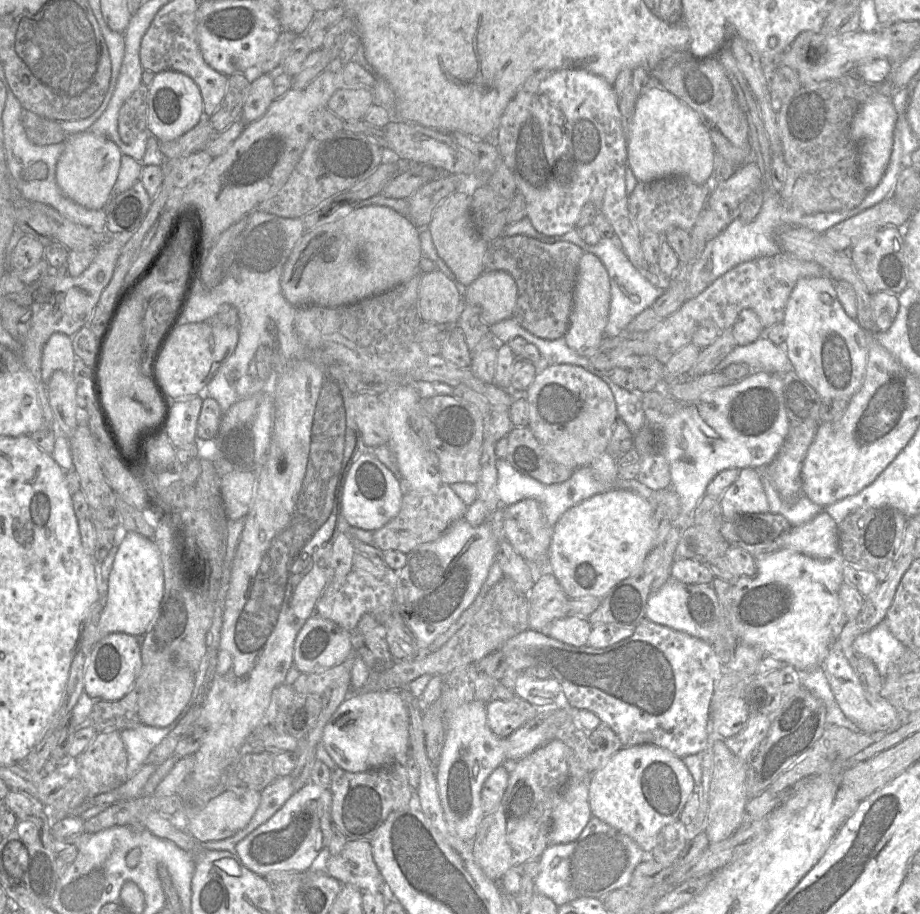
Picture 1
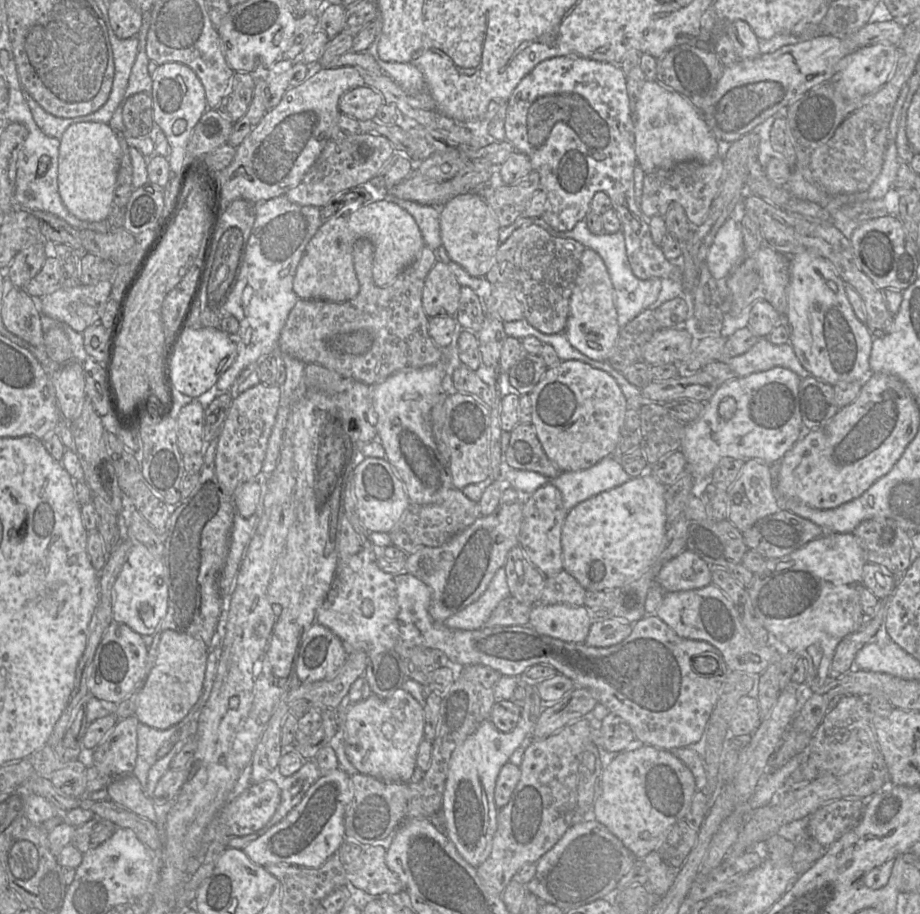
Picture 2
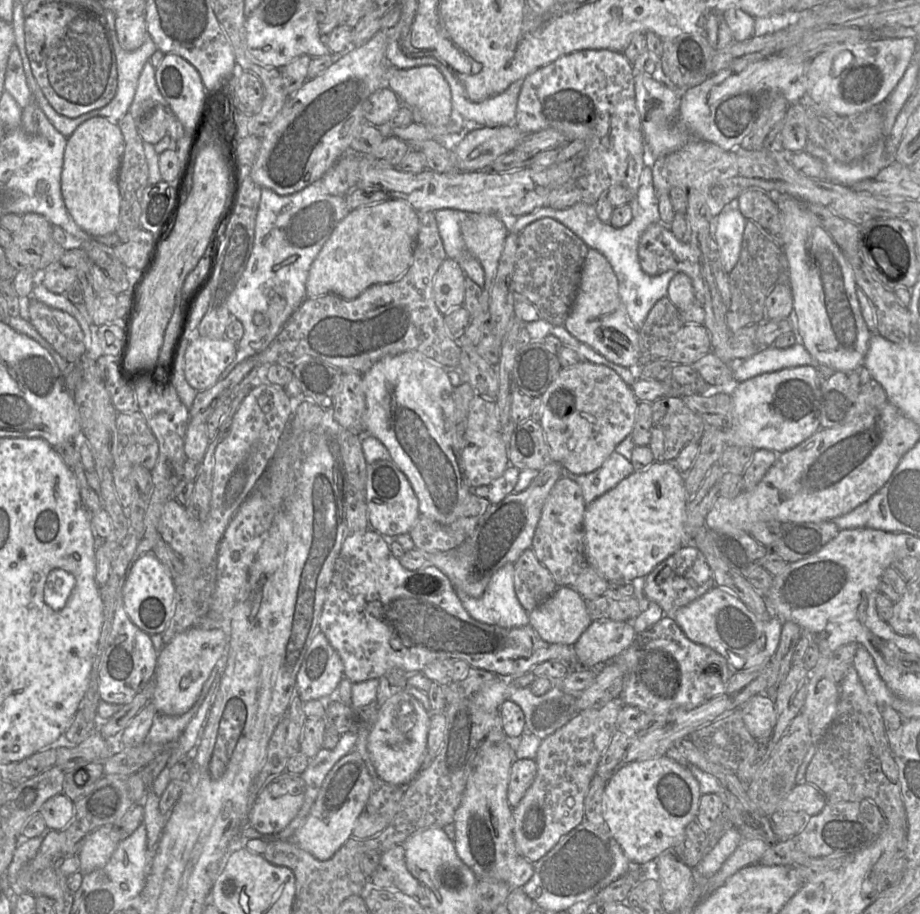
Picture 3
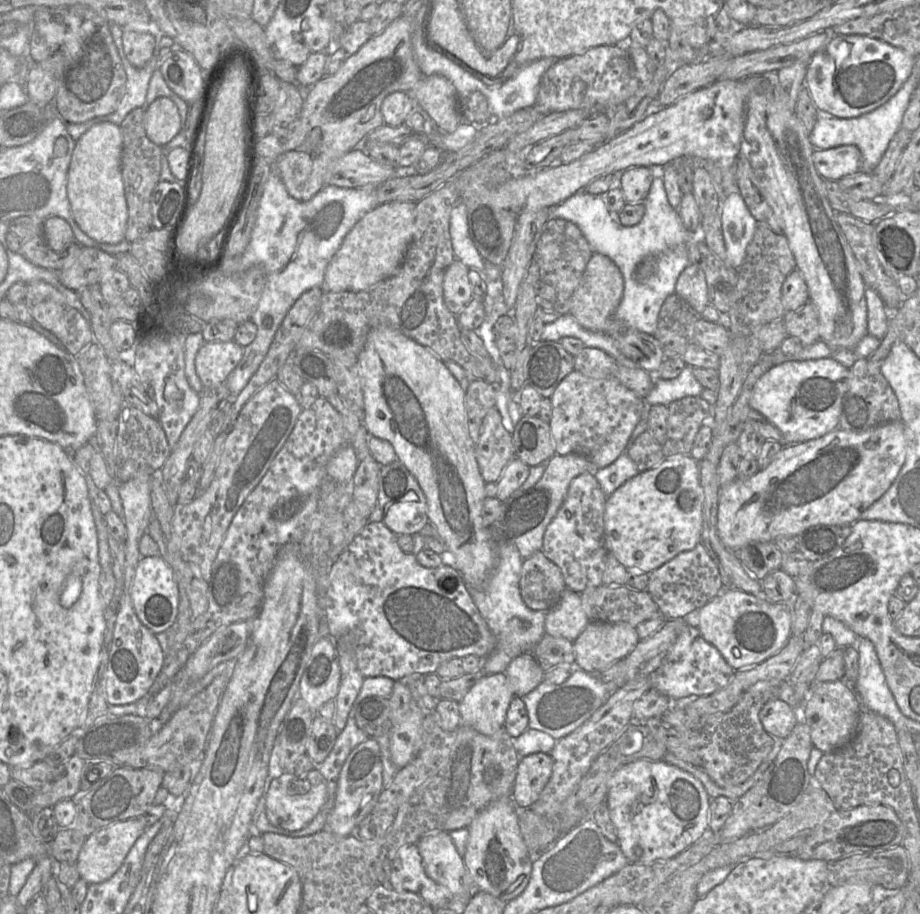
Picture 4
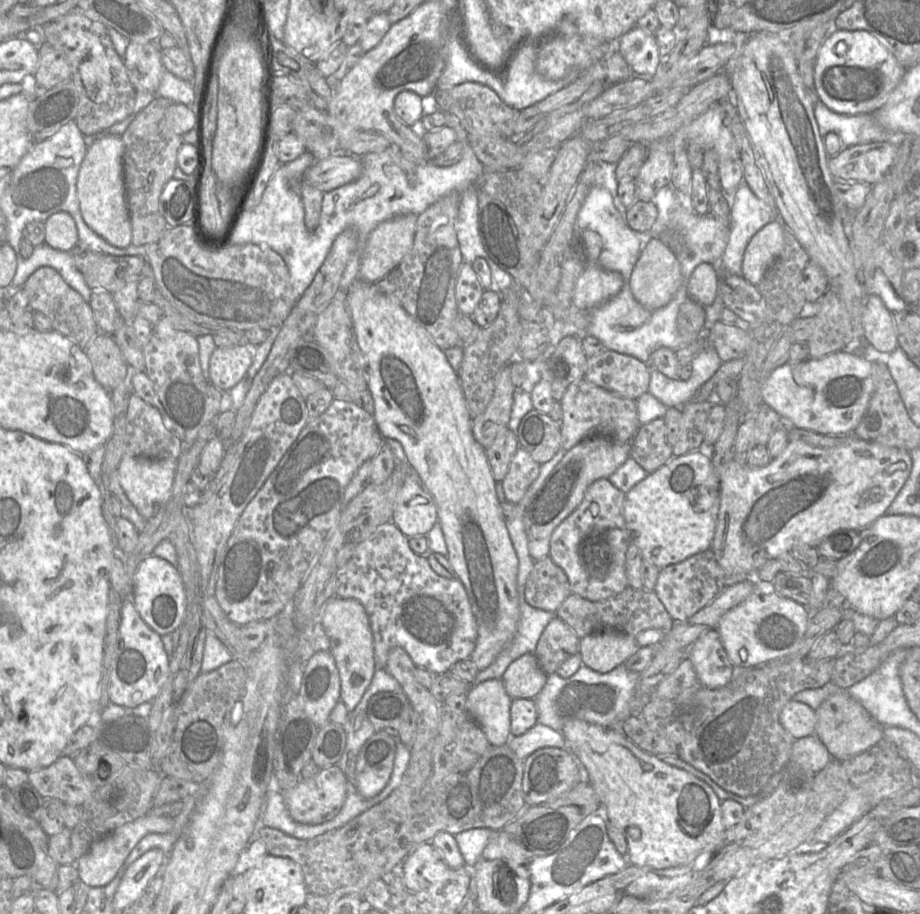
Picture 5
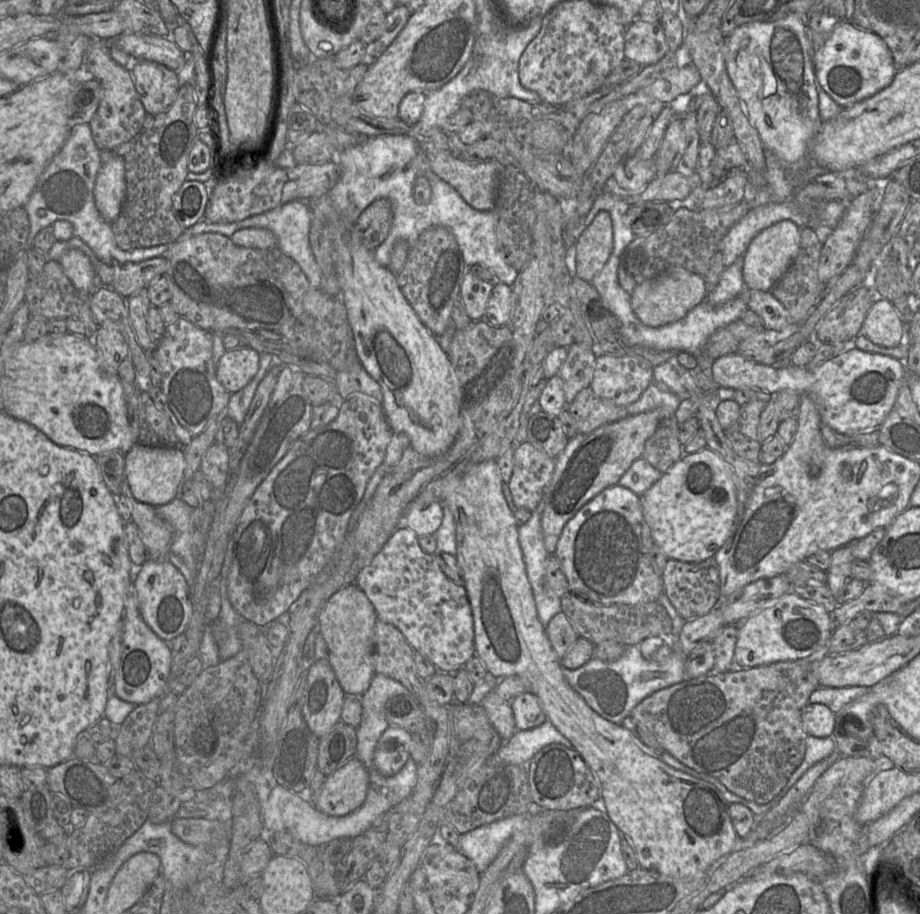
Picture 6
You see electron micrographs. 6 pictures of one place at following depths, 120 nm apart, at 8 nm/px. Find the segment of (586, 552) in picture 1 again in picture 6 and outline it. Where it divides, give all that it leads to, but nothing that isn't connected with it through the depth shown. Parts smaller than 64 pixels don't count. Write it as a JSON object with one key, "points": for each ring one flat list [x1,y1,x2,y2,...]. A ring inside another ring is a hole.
{"points":[[705,447,696,453,683,455,641,495,641,504,652,538,668,559,689,563,702,562,713,558,733,533,737,513,734,471,722,457]]}

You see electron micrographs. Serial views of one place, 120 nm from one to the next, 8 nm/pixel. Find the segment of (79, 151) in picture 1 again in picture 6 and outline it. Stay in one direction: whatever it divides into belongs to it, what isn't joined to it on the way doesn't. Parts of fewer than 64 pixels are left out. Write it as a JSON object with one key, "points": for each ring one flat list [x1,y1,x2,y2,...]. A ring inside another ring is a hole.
{"points":[[102,152,102,165,94,185,94,200,102,217,112,224,122,211,126,198,124,158]]}

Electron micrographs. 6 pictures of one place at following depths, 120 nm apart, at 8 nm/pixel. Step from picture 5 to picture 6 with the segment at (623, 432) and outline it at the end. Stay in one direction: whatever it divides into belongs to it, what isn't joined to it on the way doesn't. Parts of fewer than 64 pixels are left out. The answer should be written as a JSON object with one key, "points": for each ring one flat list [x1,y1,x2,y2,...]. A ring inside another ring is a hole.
{"points":[[591,387,581,390,566,410,575,420,578,434,590,434,603,425,629,415,625,406,617,406,600,398]]}

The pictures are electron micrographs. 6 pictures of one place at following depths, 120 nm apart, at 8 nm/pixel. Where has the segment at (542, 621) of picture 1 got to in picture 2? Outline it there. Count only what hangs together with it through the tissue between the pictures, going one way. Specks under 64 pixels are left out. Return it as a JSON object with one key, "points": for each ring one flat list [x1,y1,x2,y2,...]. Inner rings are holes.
{"points":[[562,570,558,574,546,577,539,604,566,604,583,606,587,590,569,573]]}

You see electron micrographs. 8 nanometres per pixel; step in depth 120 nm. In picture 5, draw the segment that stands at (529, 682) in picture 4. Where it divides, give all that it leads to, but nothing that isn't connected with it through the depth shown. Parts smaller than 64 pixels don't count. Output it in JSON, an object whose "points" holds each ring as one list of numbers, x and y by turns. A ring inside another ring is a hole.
{"points":[[525,653,510,663,501,680,512,699,534,699,546,683,546,674,535,654]]}

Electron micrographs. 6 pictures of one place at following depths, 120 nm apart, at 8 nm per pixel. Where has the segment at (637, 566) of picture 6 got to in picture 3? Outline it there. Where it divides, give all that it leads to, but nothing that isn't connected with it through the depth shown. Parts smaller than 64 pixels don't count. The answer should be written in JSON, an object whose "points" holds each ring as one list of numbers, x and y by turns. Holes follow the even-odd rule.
{"points":[[564,477,555,483,544,502,531,549,540,563,549,570,558,586,572,586,580,573,589,566,585,553,586,507,579,484]]}

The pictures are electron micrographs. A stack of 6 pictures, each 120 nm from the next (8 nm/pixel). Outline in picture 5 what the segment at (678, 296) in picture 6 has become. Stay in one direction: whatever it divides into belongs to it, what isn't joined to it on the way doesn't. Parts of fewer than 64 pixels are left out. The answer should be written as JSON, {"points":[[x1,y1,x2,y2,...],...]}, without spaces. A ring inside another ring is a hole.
{"points":[[653,238,641,251,632,270,629,284,634,298,644,308,652,311,667,305,685,282,680,263,673,251,660,239]]}

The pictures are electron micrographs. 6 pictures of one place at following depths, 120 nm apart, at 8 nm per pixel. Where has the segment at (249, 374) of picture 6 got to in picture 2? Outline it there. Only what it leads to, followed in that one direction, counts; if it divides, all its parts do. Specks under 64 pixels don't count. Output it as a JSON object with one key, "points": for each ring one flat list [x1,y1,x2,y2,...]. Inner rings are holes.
{"points":[[186,327,177,340,168,363,170,386,193,399,204,393,214,393,220,376,236,357,235,338,220,328]]}

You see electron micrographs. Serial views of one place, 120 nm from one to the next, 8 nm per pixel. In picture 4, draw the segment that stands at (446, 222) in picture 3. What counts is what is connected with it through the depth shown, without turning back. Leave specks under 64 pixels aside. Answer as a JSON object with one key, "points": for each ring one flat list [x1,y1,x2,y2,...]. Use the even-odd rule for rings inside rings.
{"points":[[459,201,450,214,450,236,456,259,469,268,483,271,486,260,477,250,469,234,467,208]]}

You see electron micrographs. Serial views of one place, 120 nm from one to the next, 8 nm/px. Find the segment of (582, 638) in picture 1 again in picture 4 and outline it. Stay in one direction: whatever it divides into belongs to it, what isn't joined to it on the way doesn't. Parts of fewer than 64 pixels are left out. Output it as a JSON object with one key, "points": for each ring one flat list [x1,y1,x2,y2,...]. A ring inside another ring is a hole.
{"points":[[566,588,557,604,546,612,545,633,574,641,589,622,580,594]]}

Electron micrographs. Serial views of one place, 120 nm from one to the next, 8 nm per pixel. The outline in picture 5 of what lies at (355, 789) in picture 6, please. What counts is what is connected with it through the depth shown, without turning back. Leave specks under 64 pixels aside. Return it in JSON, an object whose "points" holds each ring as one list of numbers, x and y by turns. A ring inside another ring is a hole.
{"points":[[338,765,320,769,312,778,303,778,295,787,282,790,291,817,302,824,321,824,334,818,347,796,348,779]]}

